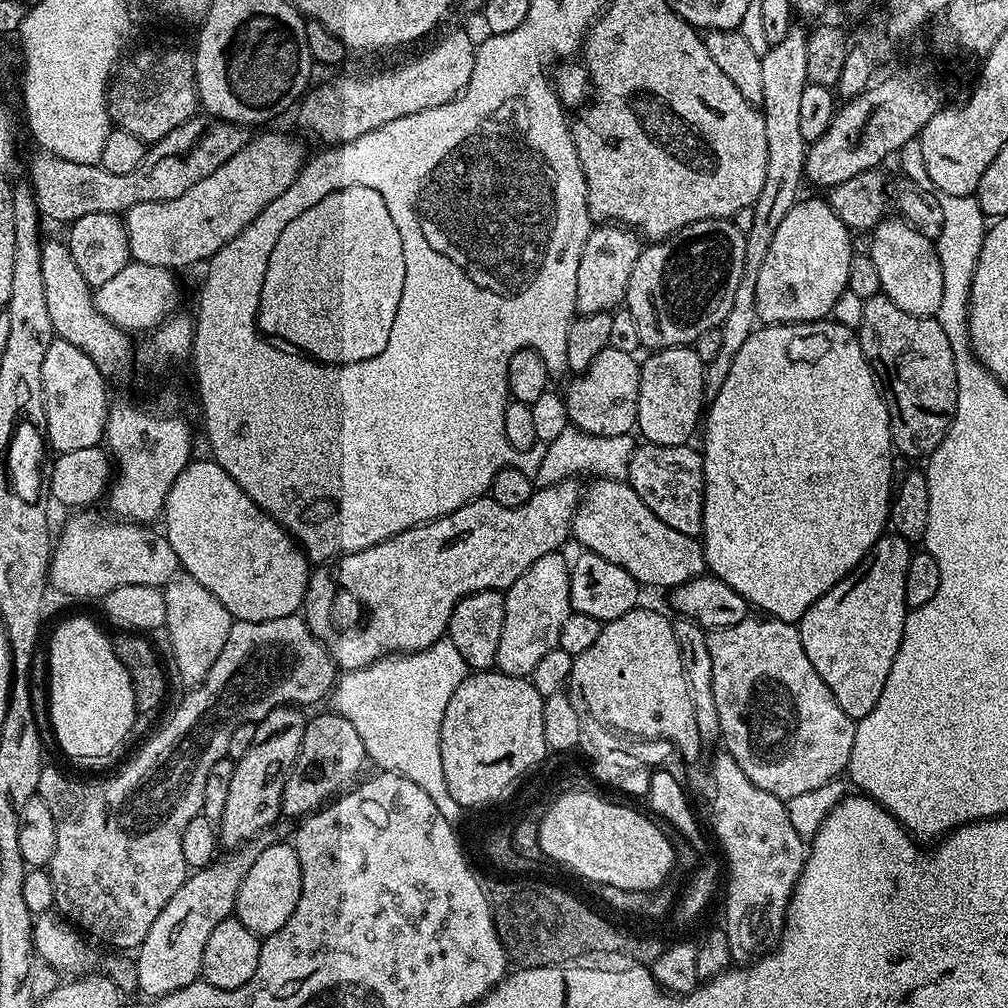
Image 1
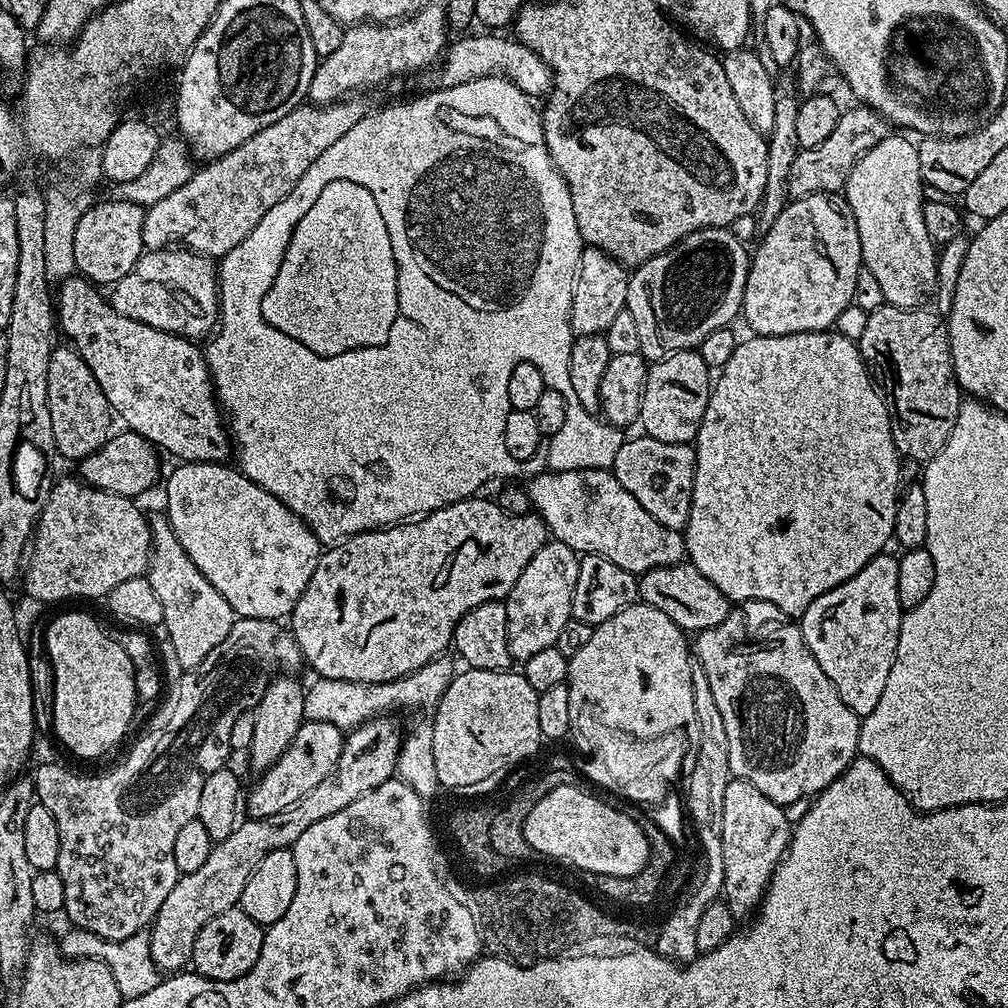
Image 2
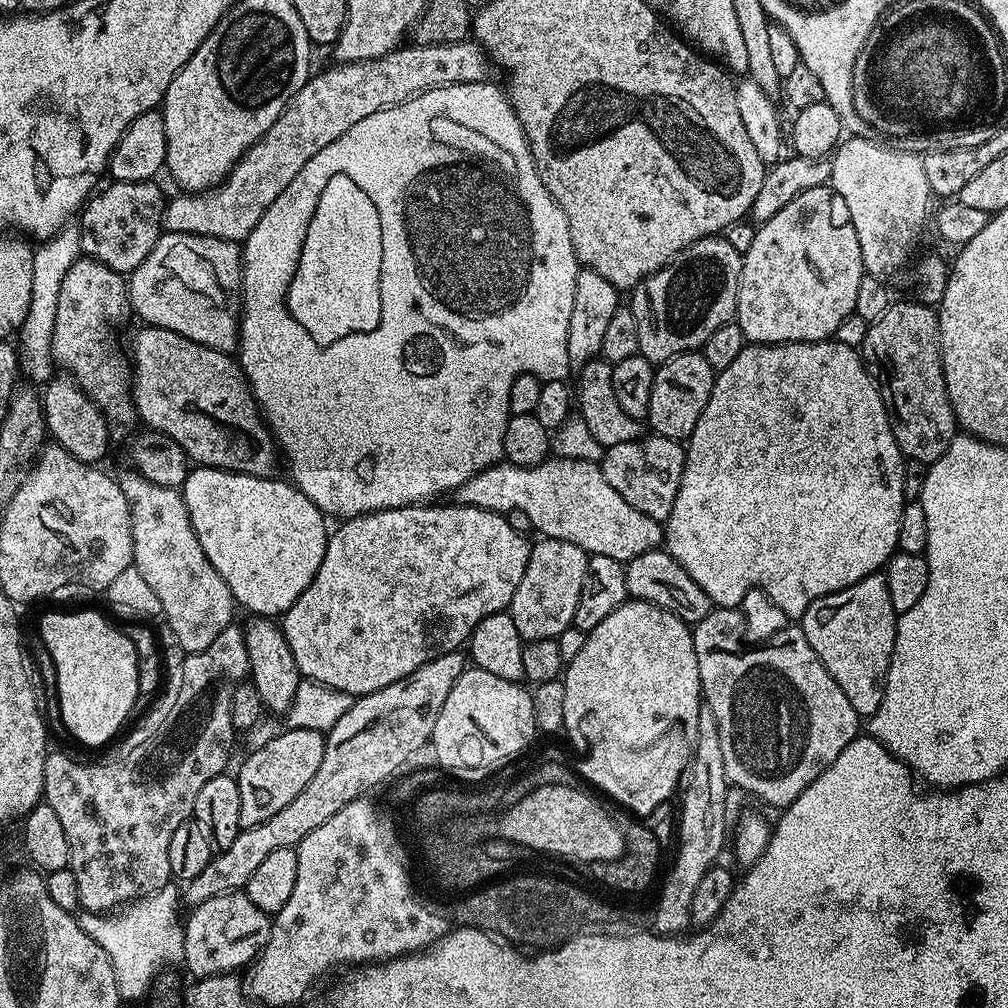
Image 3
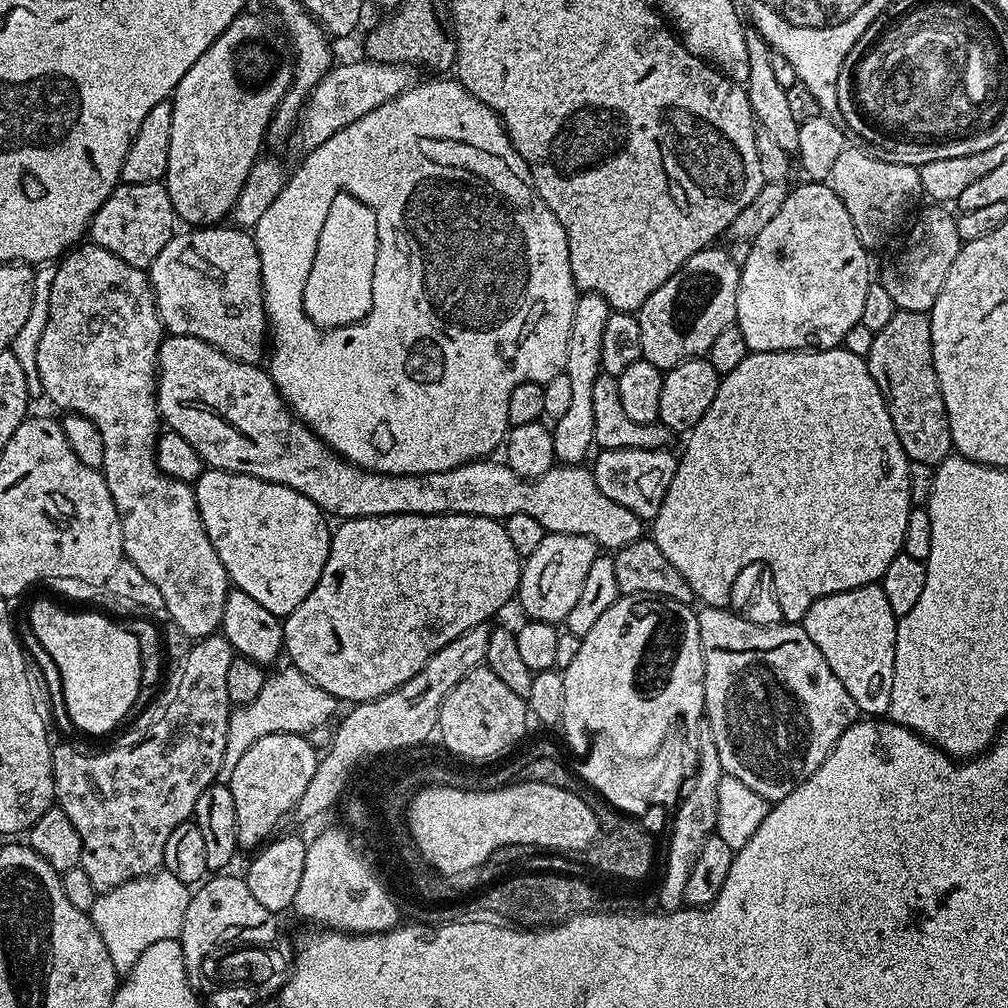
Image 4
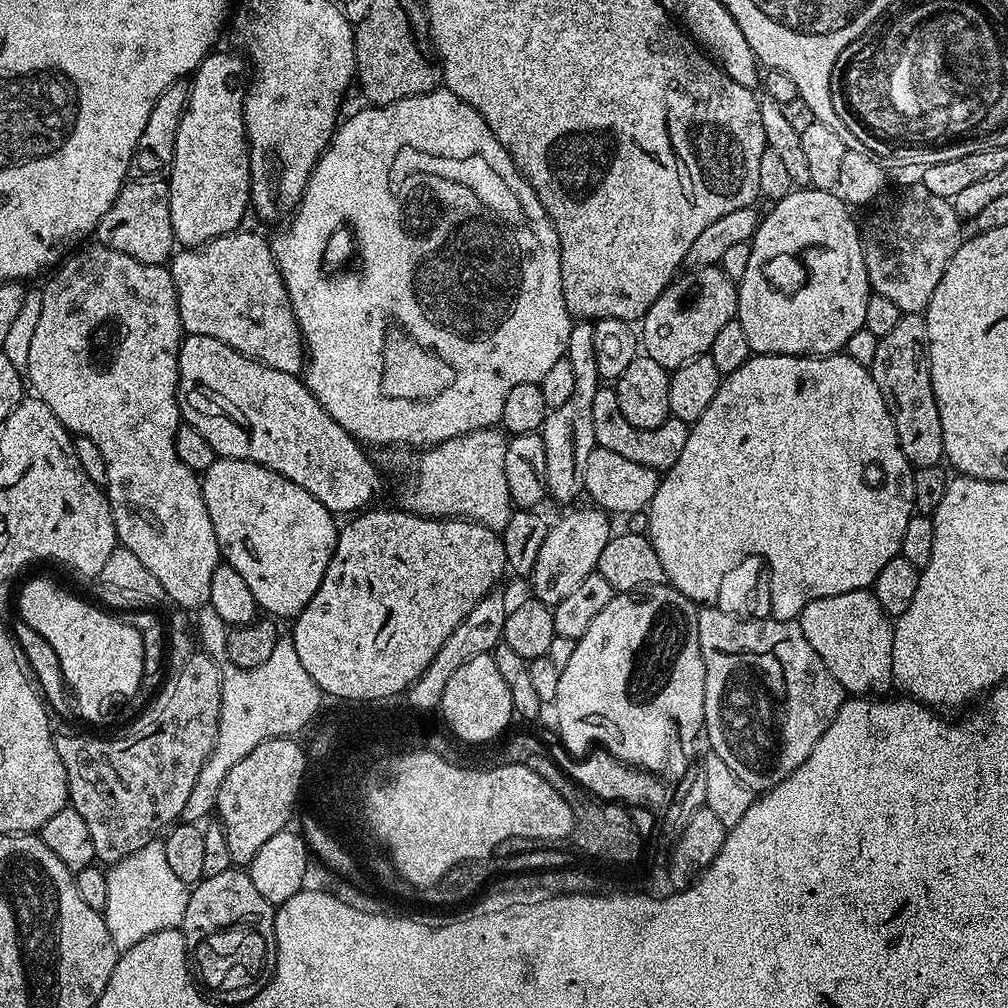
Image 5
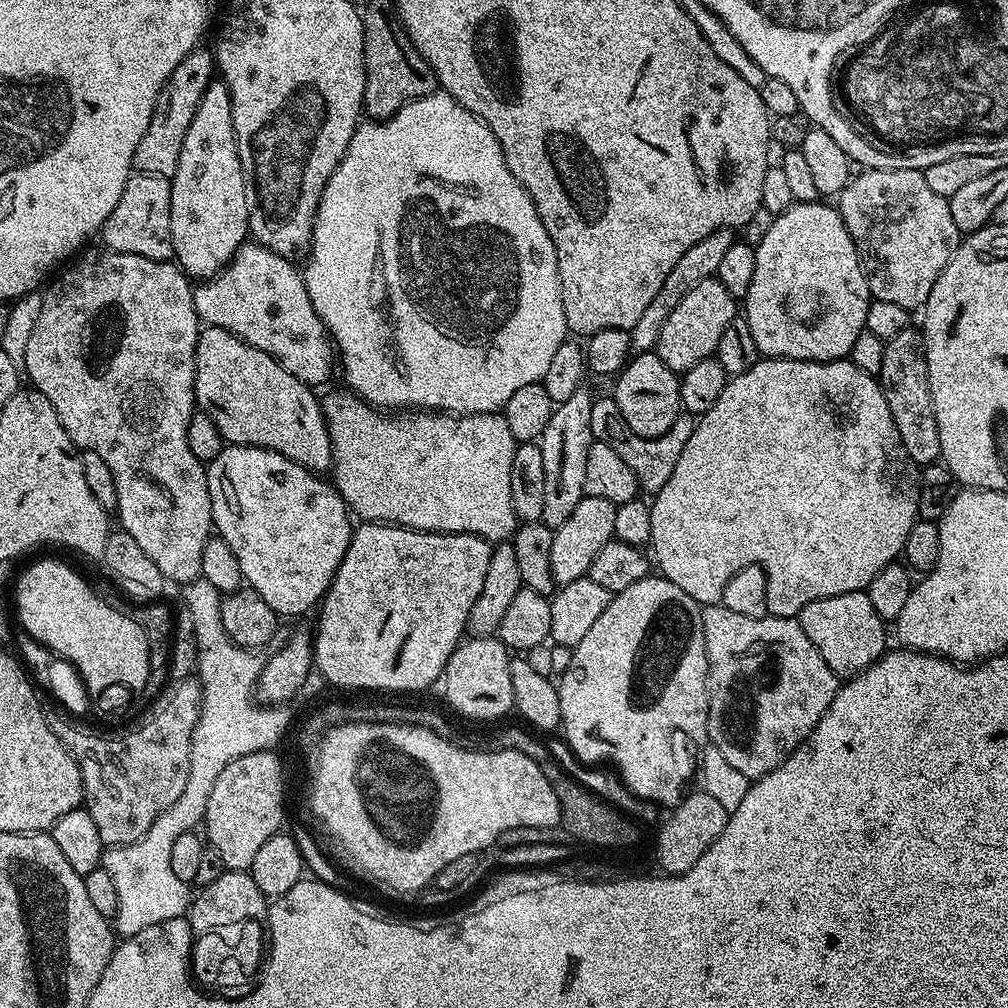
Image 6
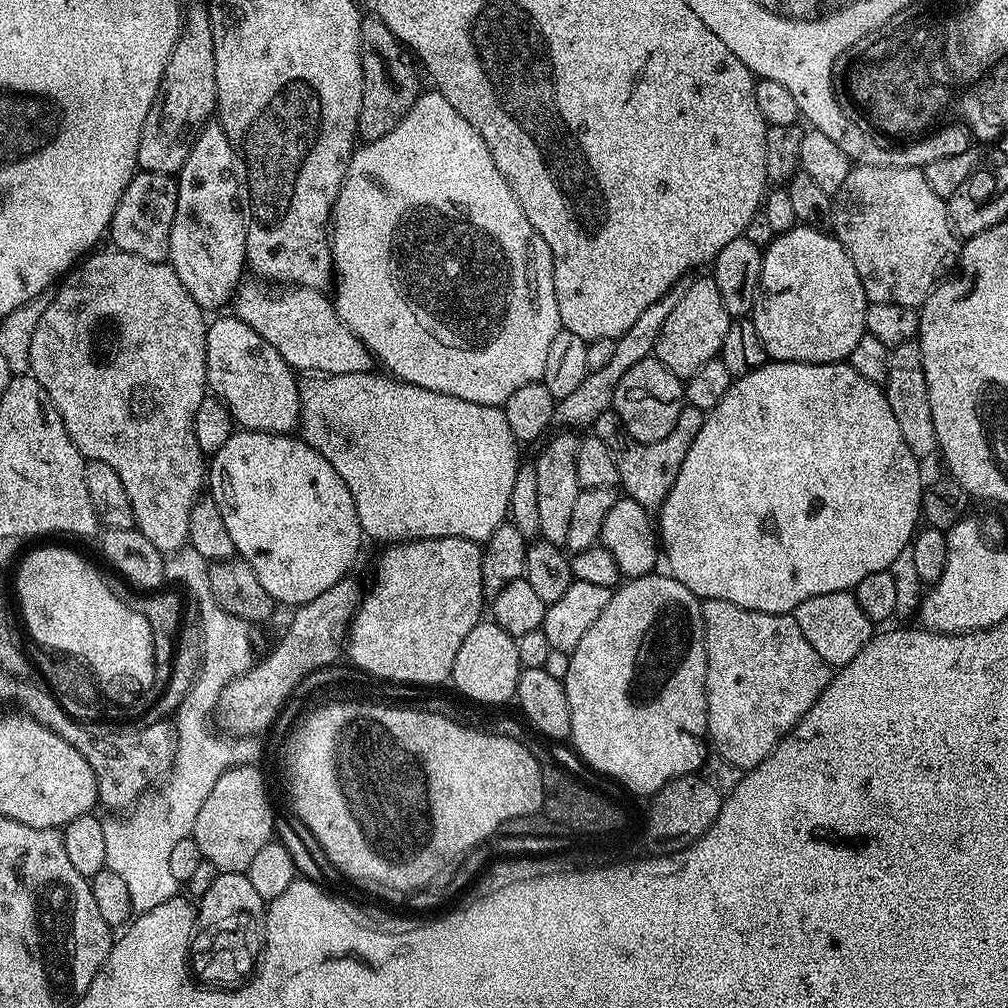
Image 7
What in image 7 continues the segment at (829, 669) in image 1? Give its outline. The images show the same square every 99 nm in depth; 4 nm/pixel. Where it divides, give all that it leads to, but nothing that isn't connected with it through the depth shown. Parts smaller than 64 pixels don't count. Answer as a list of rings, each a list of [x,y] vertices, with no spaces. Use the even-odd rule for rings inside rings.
[[[851,591],[818,594],[814,598],[806,598],[806,602],[796,607],[794,615],[798,630],[802,630],[806,642],[810,642],[814,650],[818,650],[818,658],[822,658],[836,670],[850,663],[874,635],[872,621],[866,618],[866,614],[862,614],[862,606],[858,606]]]

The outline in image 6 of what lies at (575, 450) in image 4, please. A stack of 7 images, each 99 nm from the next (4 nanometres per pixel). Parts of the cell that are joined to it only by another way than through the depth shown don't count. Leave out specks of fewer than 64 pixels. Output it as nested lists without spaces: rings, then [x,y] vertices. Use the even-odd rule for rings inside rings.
[[[581,386],[574,394],[570,394],[570,398],[566,398],[566,402],[555,405],[550,422],[546,422],[546,430],[538,441],[542,450],[542,463],[546,470],[546,507],[542,510],[542,523],[553,530],[562,526],[562,522],[566,522],[566,518],[570,518],[574,506],[578,506],[580,499],[585,496],[586,454],[594,443],[590,430],[590,410],[593,399],[593,393],[588,393],[587,387]]]

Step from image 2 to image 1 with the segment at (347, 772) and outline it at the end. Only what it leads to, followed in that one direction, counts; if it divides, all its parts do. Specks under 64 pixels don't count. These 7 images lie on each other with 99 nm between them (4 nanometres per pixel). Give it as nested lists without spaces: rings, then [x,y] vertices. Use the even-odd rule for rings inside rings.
[[[265,830],[247,844],[225,851],[206,867],[195,869],[182,882],[182,886],[178,886],[174,898],[162,906],[162,914],[154,918],[154,926],[150,926],[134,956],[136,987],[141,993],[145,992],[145,997],[165,996],[201,979],[202,950],[206,950],[206,941],[210,939],[210,934],[214,934],[214,926],[218,926],[218,922],[229,919],[235,913],[242,878],[250,874],[254,858],[258,858],[258,854],[262,854],[262,850],[271,844],[277,843],[278,836],[274,833]]]

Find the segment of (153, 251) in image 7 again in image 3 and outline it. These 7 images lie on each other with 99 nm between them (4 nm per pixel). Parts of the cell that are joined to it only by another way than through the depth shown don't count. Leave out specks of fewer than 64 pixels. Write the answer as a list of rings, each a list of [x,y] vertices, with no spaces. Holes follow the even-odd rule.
[[[152,180],[142,182],[112,182],[109,188],[97,191],[84,205],[78,216],[78,227],[81,234],[81,250],[85,257],[102,262],[110,266],[110,270],[121,274],[130,274],[154,250],[160,241],[164,228],[164,210],[166,195]]]

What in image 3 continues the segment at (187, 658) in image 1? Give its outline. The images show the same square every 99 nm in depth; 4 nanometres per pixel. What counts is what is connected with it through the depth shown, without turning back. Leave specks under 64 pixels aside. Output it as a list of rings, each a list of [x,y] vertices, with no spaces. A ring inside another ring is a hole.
[[[127,470],[119,473],[118,479],[122,494],[126,496],[126,502],[130,508],[130,526],[134,538],[134,554],[132,563],[142,574],[142,578],[158,594],[162,602],[162,616],[166,621],[166,627],[174,630],[174,638],[184,647],[185,653],[191,654],[206,650],[222,630],[226,630],[232,623],[232,608],[234,601],[230,594],[230,586],[222,582],[222,574],[210,566],[210,558],[206,558],[206,550],[202,550],[202,542],[198,542],[198,534],[194,534],[194,526],[190,526],[190,514],[186,510],[186,502],[181,489],[158,486],[146,478],[142,478],[139,472]]]

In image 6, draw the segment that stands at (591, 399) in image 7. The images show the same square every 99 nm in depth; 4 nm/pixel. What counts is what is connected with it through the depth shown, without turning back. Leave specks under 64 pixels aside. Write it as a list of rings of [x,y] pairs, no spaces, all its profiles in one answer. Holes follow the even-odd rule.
[[[719,228],[714,234],[706,234],[702,242],[694,242],[694,246],[690,246],[690,250],[686,250],[686,254],[682,254],[682,258],[674,262],[674,270],[670,270],[670,274],[666,274],[666,282],[662,282],[662,290],[654,294],[654,299],[651,300],[650,306],[646,306],[642,318],[638,318],[638,322],[634,322],[634,326],[630,329],[633,353],[639,354],[655,349],[658,334],[662,334],[662,326],[666,318],[670,318],[670,310],[674,310],[674,306],[678,306],[684,295],[694,290],[694,286],[698,286],[698,282],[715,277],[718,266],[722,263],[722,257],[725,256],[726,250],[730,250],[733,243],[733,229]]]

